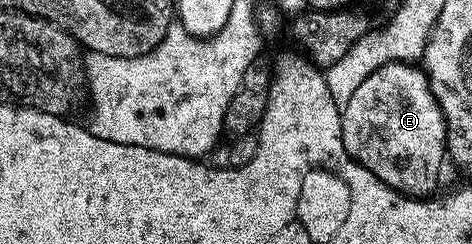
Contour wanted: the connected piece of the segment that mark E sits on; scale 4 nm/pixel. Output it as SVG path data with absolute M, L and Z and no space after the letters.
M395 61L378 67L360 85L356 93L341 104L342 140L344 149L364 169L368 169L380 181L403 193L430 193L442 171L442 162L447 162L446 118L430 92L430 80L425 70L410 61Z

